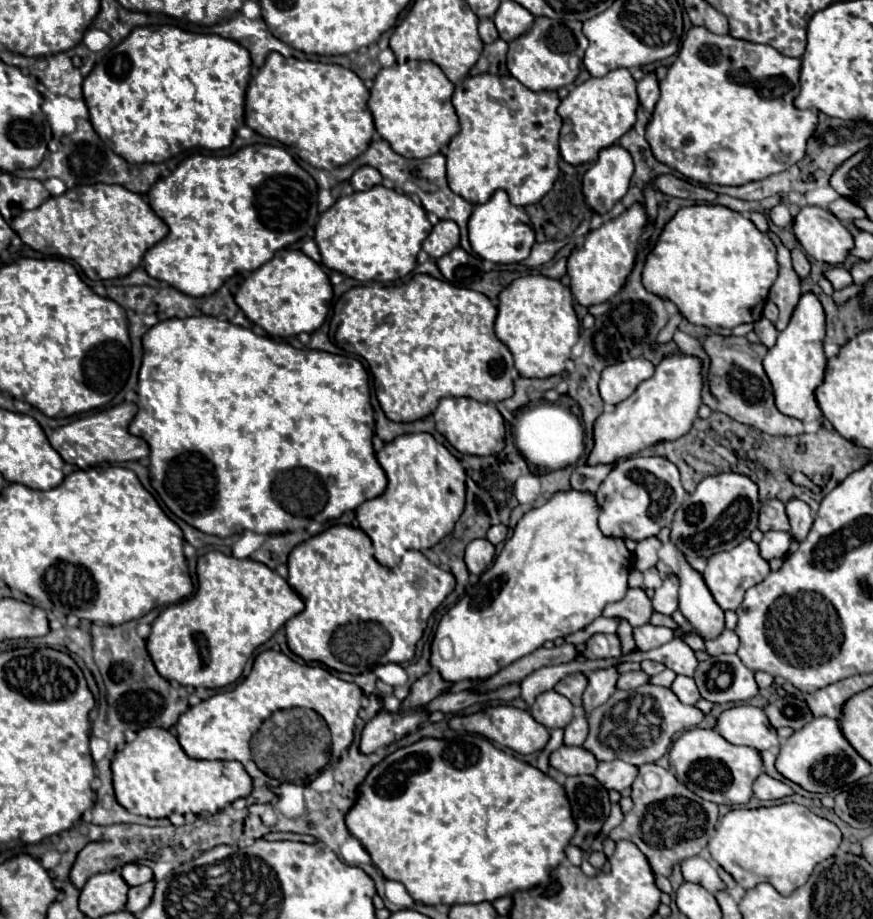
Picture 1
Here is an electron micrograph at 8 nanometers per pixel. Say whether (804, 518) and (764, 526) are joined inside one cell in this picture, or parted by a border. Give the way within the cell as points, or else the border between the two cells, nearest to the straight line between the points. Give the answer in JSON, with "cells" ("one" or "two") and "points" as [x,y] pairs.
{"cells":"two","points":[[785,502],[786,513],[790,524],[789,533]]}

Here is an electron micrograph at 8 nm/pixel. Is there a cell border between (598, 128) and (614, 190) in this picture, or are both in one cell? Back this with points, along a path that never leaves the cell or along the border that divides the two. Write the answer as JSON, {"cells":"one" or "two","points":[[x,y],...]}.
{"cells":"two","points":[[589,165],[597,161],[599,152],[603,148],[607,148],[607,146],[612,146],[613,144],[618,143]]}

